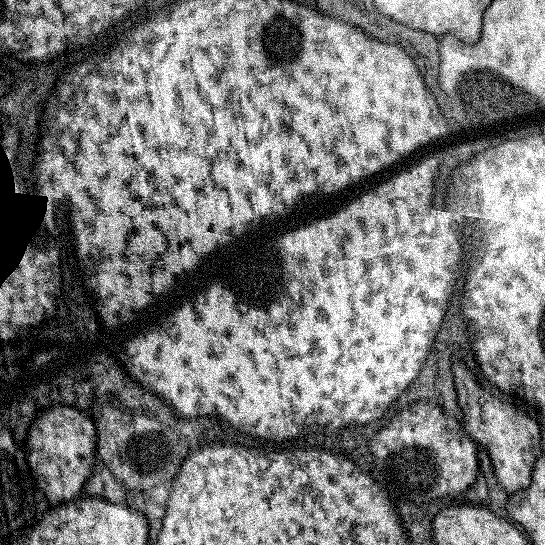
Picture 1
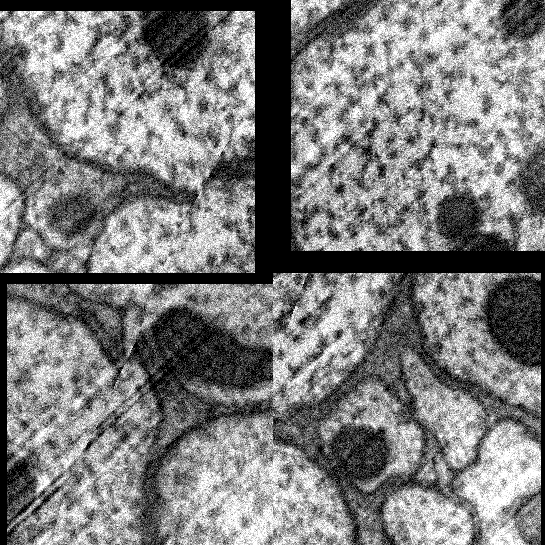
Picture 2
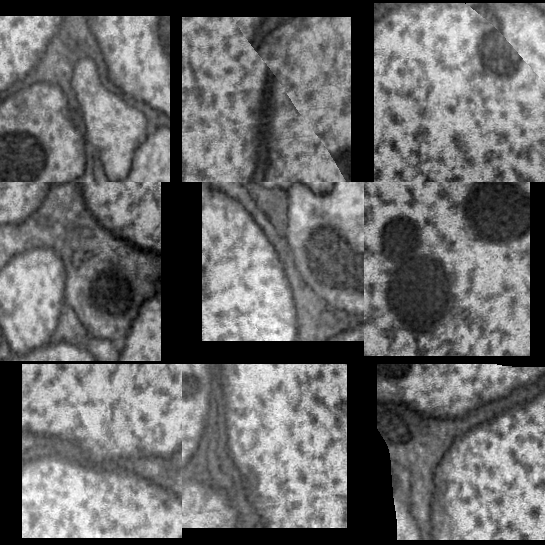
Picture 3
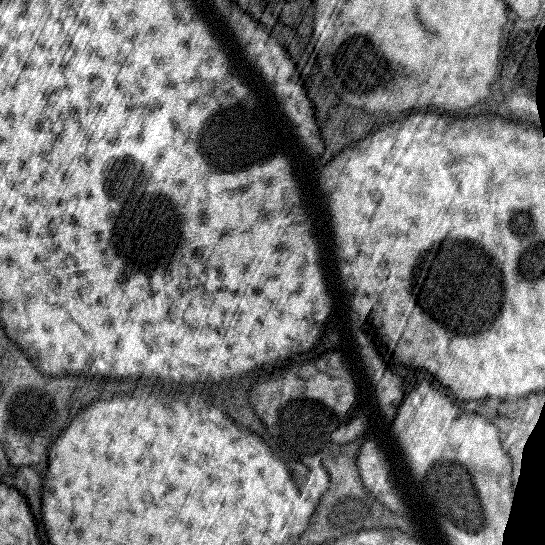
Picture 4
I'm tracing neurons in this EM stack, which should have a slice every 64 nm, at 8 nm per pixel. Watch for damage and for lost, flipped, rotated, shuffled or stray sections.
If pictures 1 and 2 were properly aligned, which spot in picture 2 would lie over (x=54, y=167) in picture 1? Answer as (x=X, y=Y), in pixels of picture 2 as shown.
(x=296, y=139)

